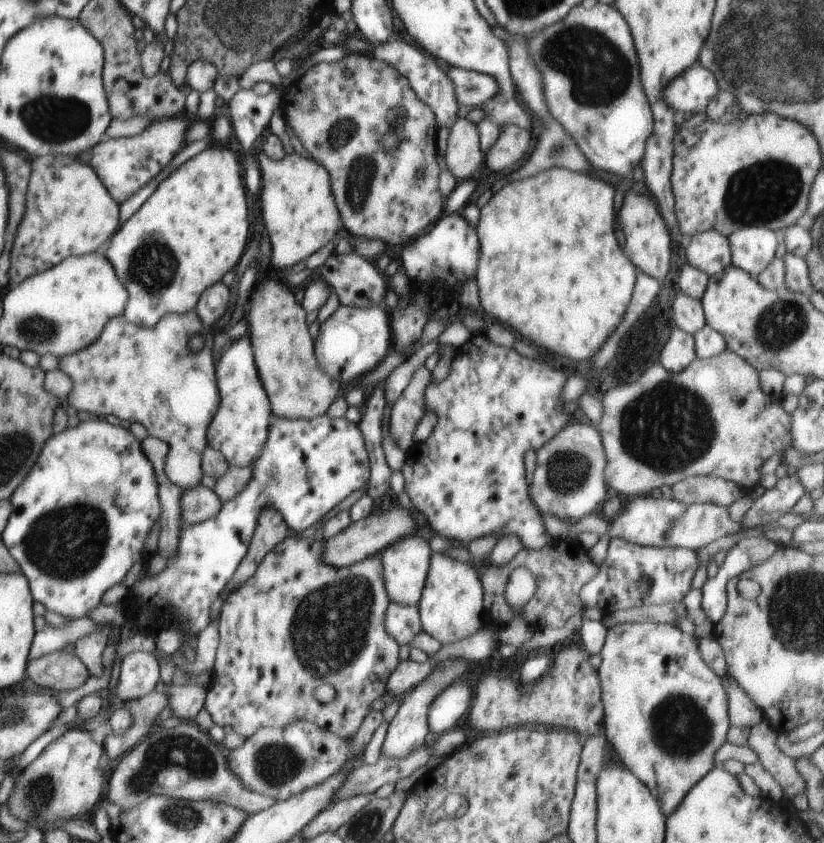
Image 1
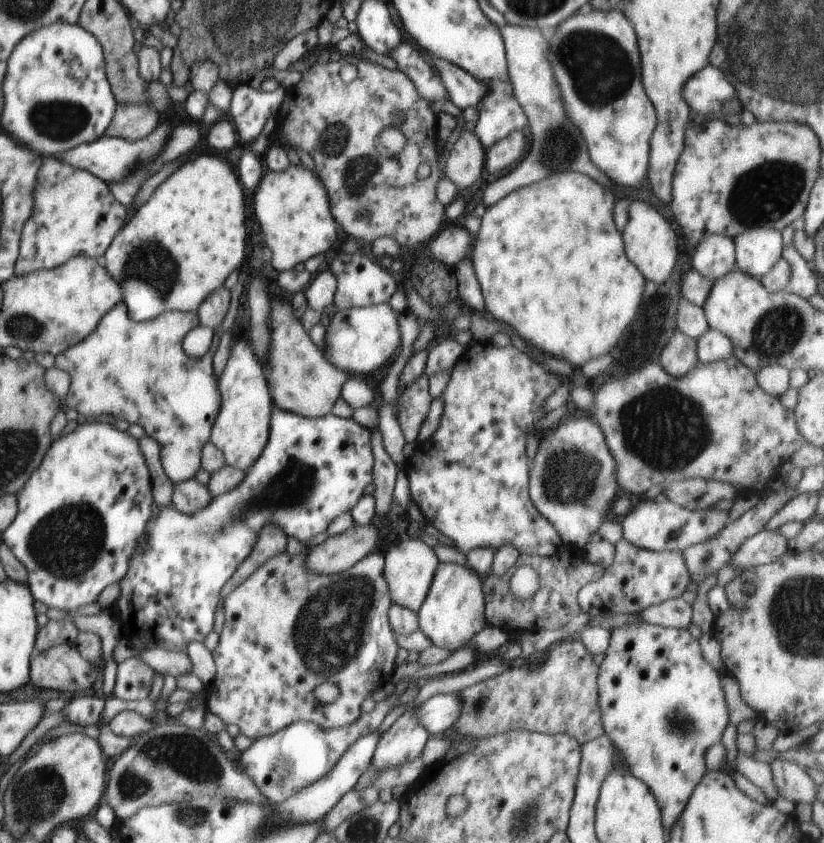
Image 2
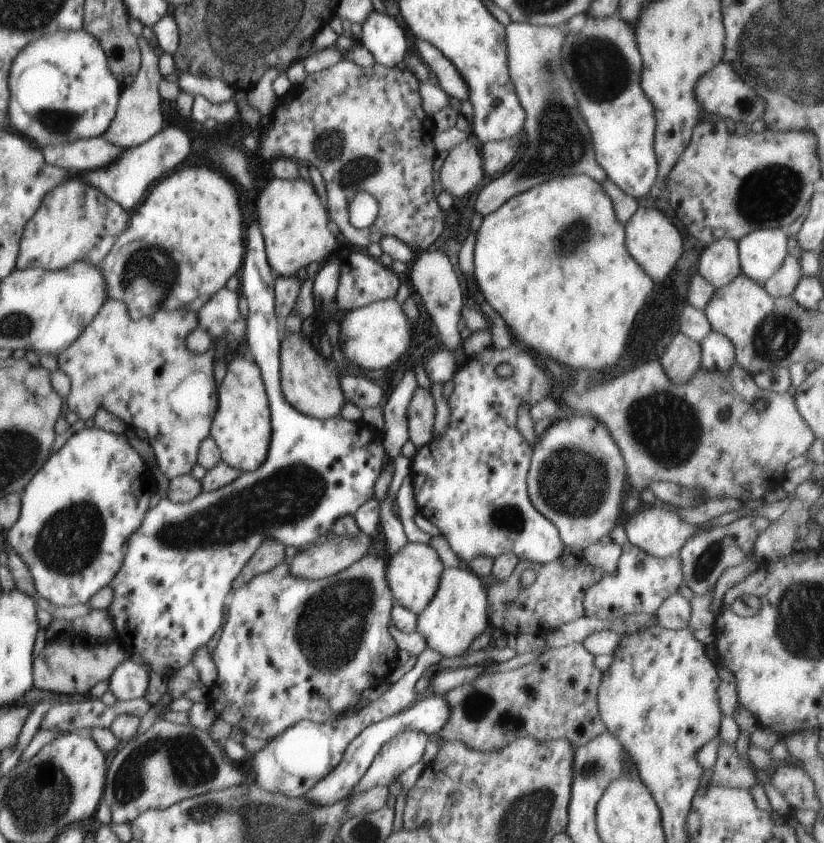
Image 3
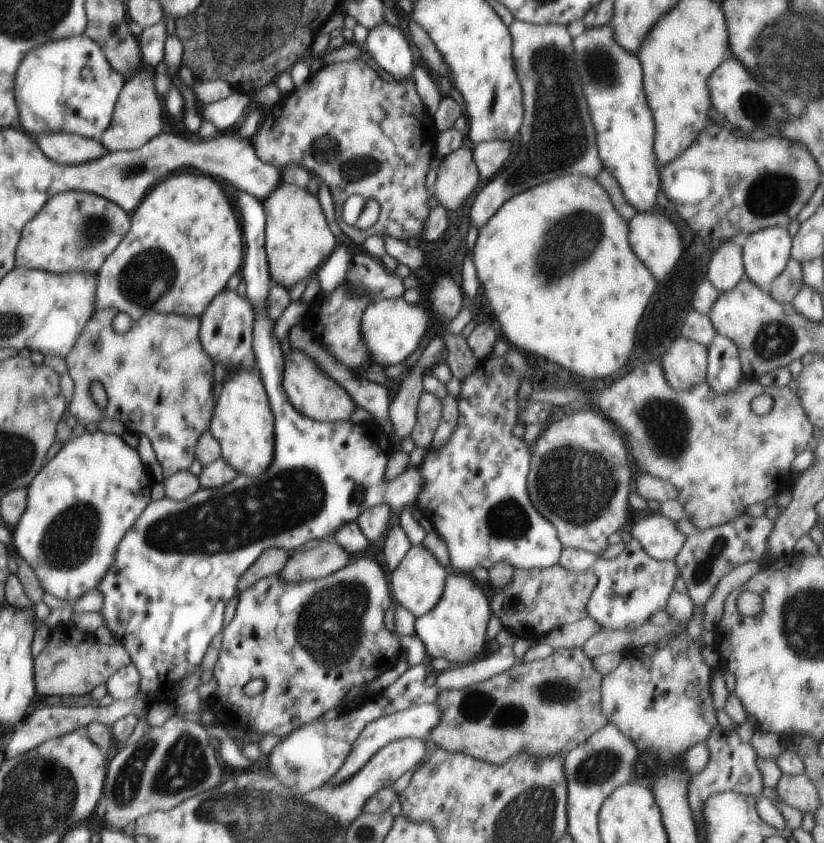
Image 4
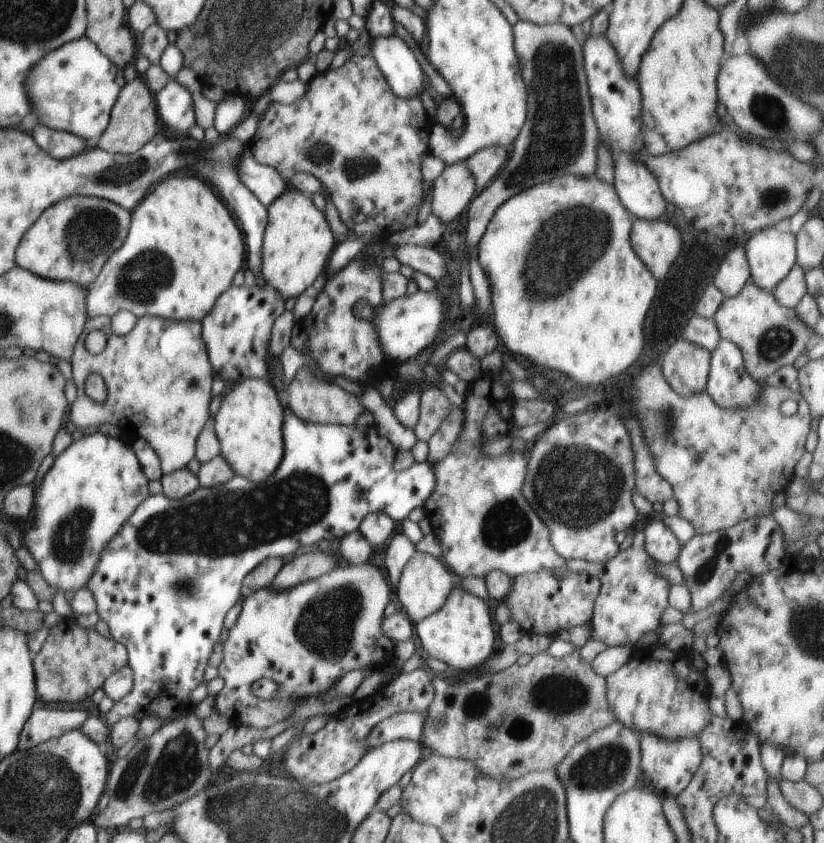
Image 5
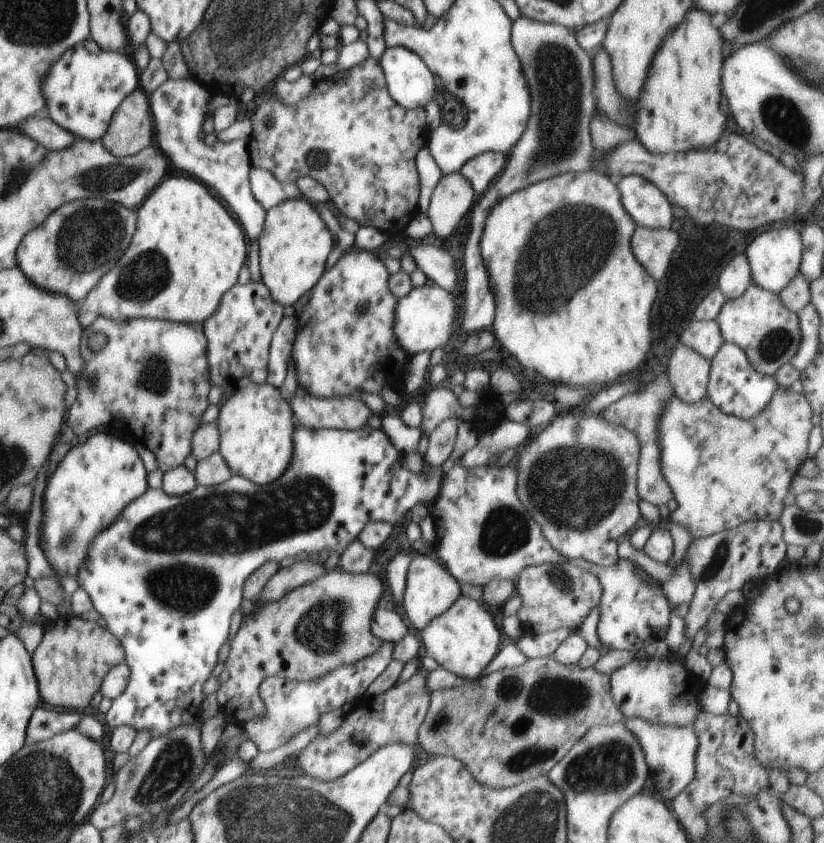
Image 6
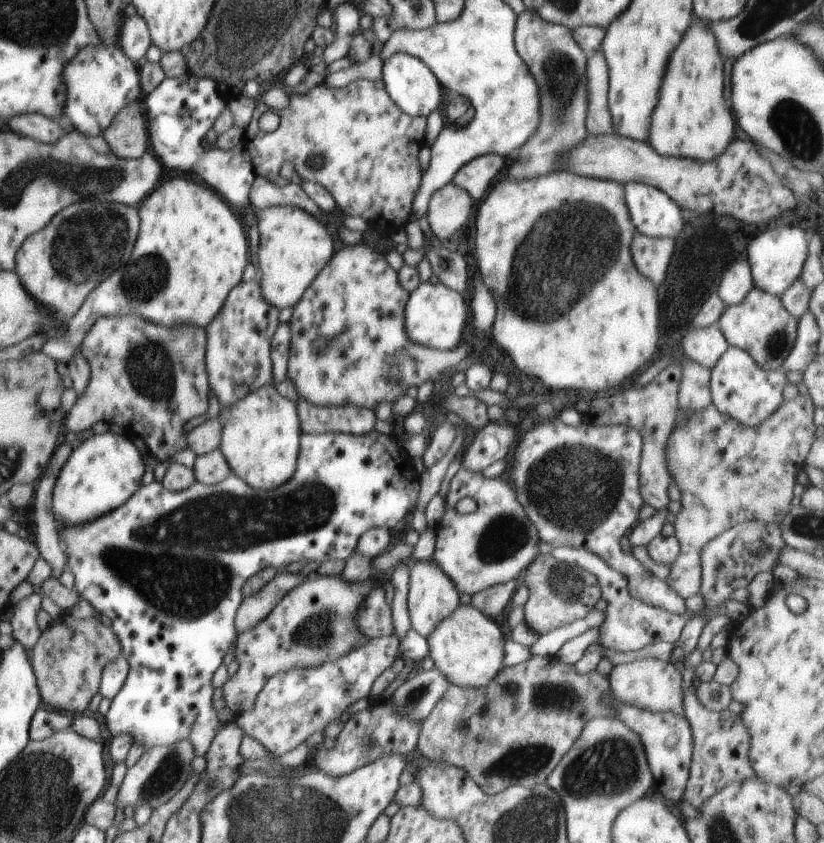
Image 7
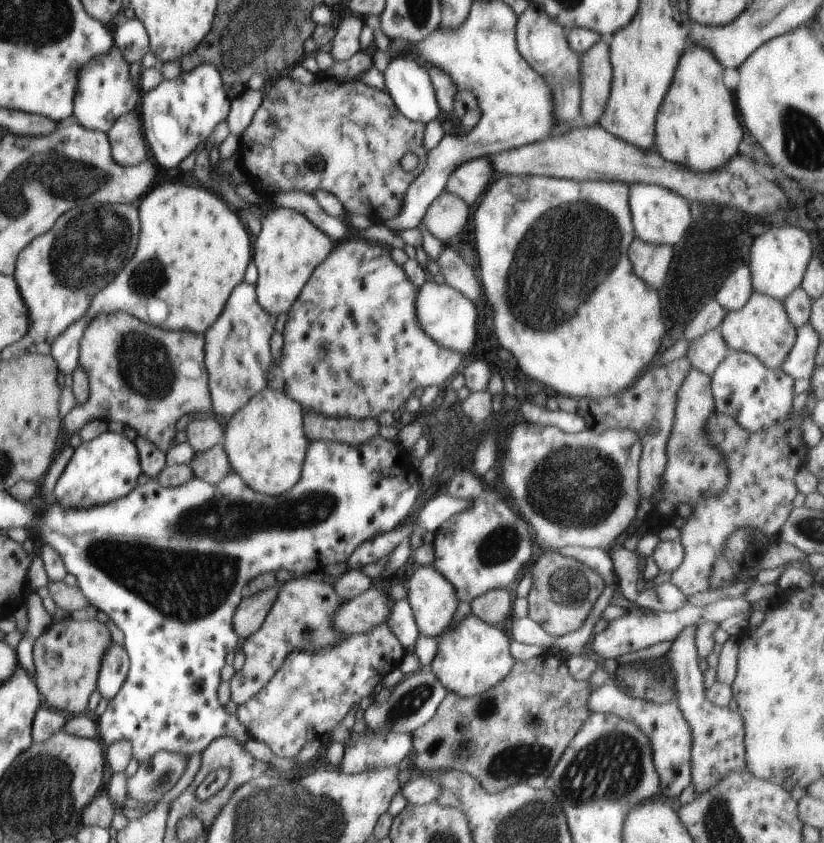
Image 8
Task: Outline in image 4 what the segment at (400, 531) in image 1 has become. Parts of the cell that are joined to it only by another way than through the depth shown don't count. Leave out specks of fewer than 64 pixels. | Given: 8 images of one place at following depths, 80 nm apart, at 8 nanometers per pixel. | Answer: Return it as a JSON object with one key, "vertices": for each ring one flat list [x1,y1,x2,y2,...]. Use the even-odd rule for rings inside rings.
{"vertices":[[324,539,288,557,280,576,284,582,313,581,342,570,354,558,340,543,333,539]]}

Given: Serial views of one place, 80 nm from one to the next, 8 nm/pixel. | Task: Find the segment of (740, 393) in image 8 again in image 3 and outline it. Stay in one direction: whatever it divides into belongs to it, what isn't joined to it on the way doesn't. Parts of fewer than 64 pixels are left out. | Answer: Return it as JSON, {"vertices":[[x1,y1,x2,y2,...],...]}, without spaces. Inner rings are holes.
{"vertices":[[710,331,700,342,701,366,727,373,735,360,734,343,724,334]]}

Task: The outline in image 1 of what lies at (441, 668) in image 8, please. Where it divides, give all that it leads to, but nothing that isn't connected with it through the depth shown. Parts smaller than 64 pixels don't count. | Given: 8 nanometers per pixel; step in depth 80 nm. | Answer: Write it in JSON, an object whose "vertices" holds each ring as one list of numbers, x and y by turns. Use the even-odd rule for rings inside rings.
{"vertices":[[431,552,418,609,423,630,440,644,454,644,483,628,482,616,485,610,480,572,475,564,466,564,446,552]]}

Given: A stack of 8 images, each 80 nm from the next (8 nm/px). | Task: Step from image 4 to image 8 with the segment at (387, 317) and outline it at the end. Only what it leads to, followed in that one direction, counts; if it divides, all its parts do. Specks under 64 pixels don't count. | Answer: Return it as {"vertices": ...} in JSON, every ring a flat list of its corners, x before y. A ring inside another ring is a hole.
{"vertices":[[426,281,419,289,417,314,420,328,428,338,440,347,455,351,462,356,471,354,478,337,478,308,474,302,465,298,460,292,445,284]]}

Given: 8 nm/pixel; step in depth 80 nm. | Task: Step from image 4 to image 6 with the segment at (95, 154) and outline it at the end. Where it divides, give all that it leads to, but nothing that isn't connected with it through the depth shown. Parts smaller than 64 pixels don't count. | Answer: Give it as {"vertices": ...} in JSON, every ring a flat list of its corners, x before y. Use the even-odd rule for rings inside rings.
{"vertices":[[30,117,16,128,49,151,64,150,78,139,75,134,59,127,48,117,40,120]]}

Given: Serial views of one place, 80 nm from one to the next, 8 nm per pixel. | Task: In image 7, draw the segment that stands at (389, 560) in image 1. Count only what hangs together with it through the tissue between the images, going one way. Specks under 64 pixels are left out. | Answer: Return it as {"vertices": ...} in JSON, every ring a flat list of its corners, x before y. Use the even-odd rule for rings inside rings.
{"vertices":[[434,561,411,562,409,570,409,586,407,591,408,611,412,629,424,638,428,638,440,622,444,622,456,611,460,604,460,596,454,582,444,575]]}

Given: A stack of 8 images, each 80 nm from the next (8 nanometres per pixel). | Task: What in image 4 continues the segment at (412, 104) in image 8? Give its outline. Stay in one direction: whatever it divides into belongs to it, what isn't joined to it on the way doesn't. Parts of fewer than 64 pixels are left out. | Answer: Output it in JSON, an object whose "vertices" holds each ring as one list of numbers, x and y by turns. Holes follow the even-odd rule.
{"vertices":[[384,21,372,27,363,46,382,71,401,83,404,79,413,80,414,54,406,36,397,26]]}

